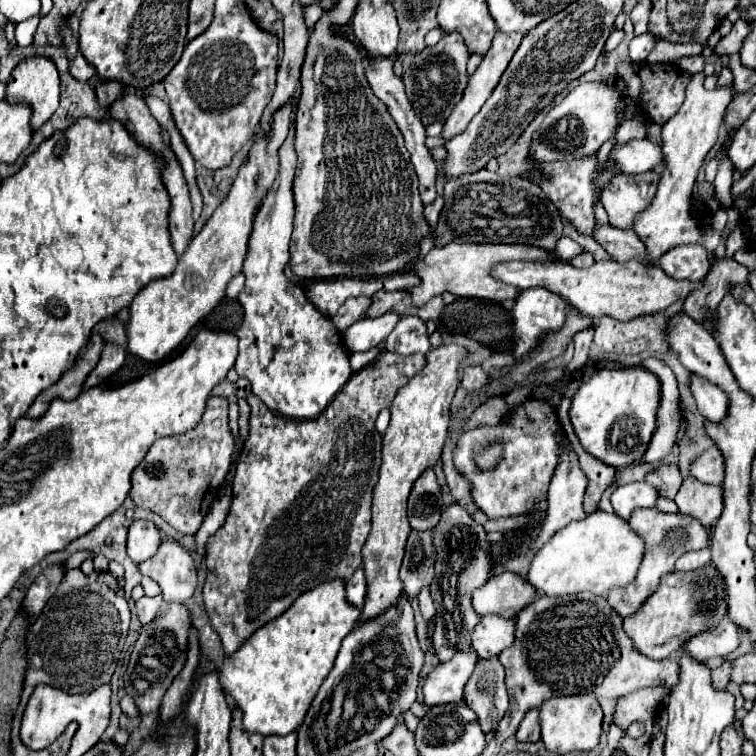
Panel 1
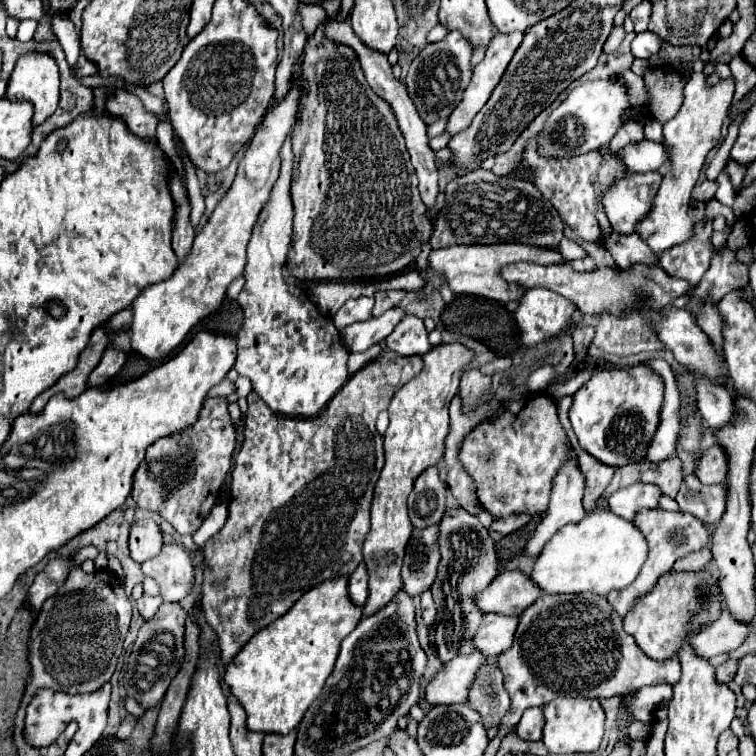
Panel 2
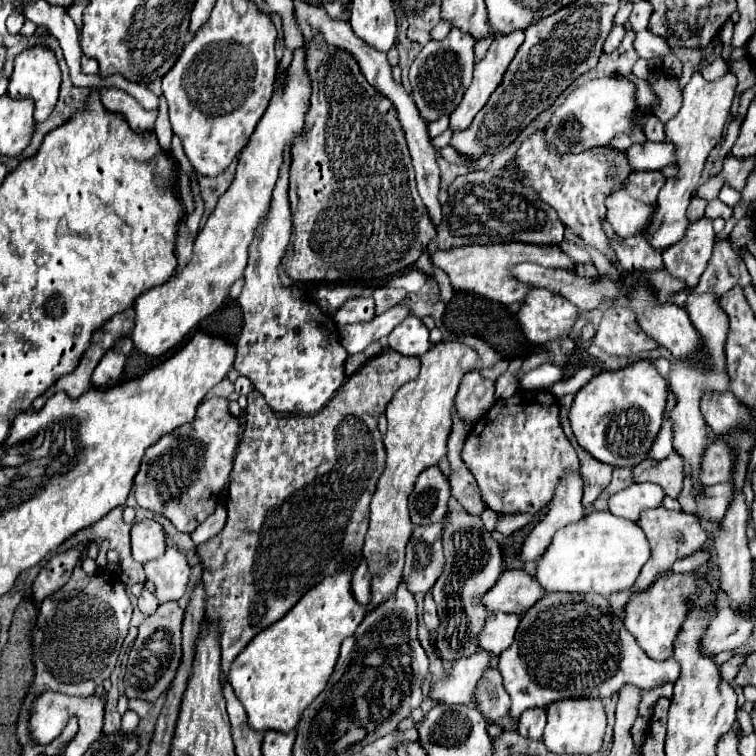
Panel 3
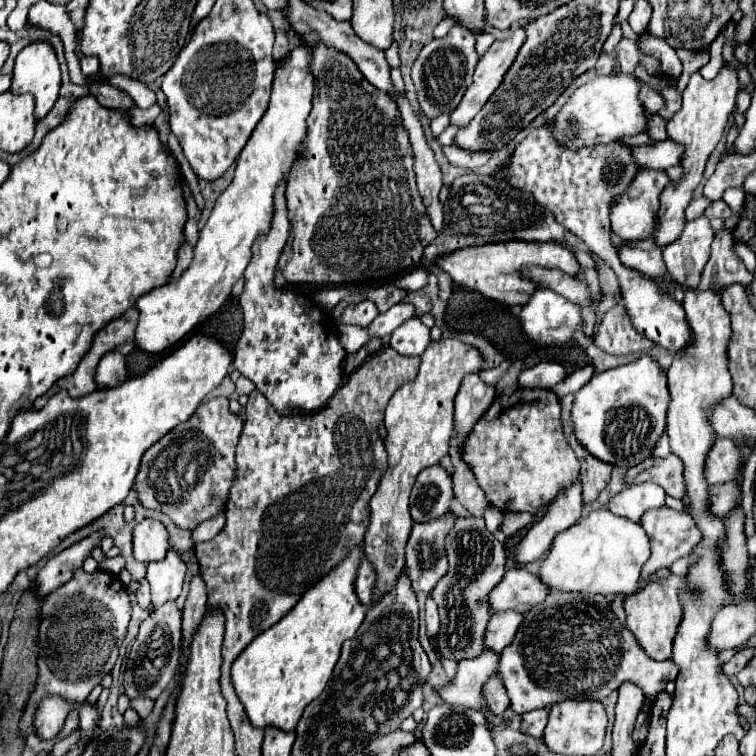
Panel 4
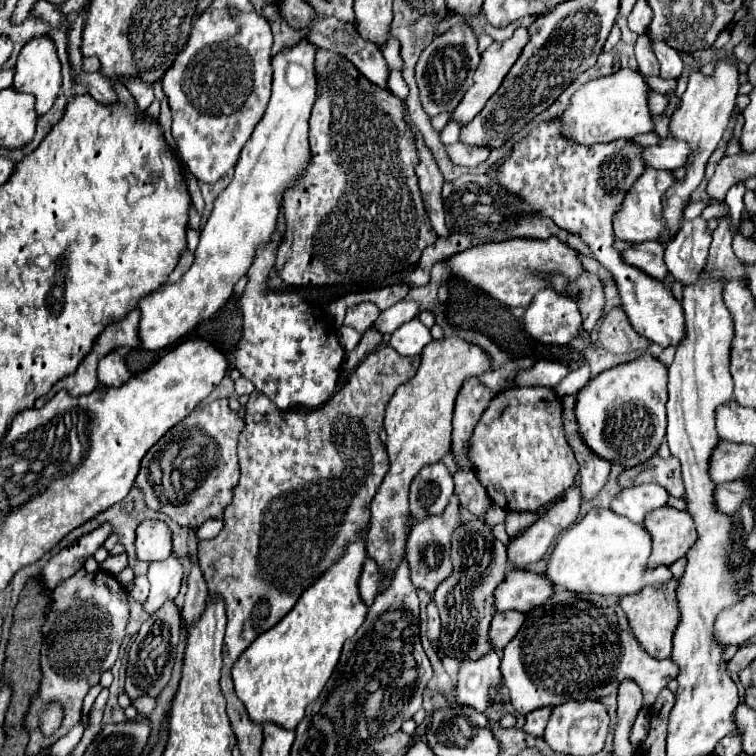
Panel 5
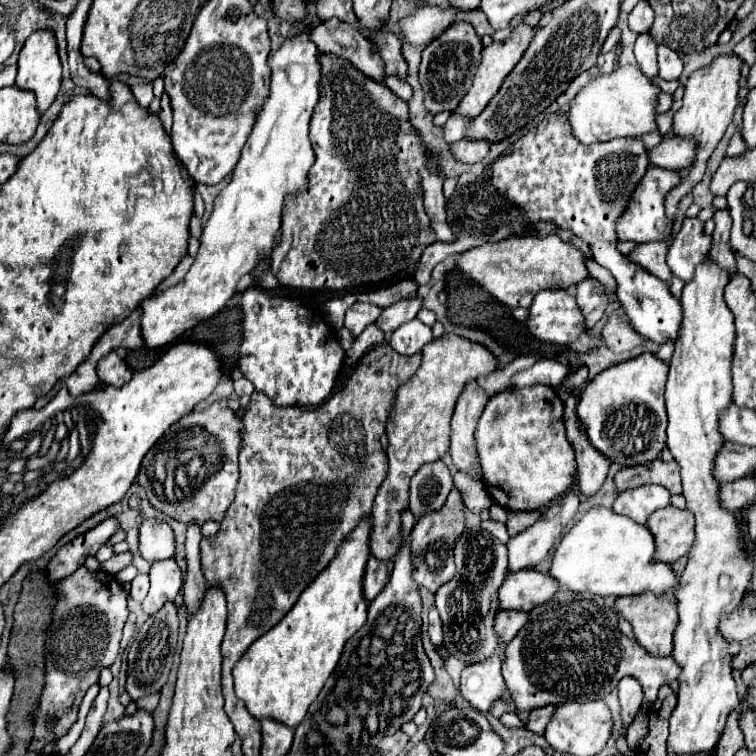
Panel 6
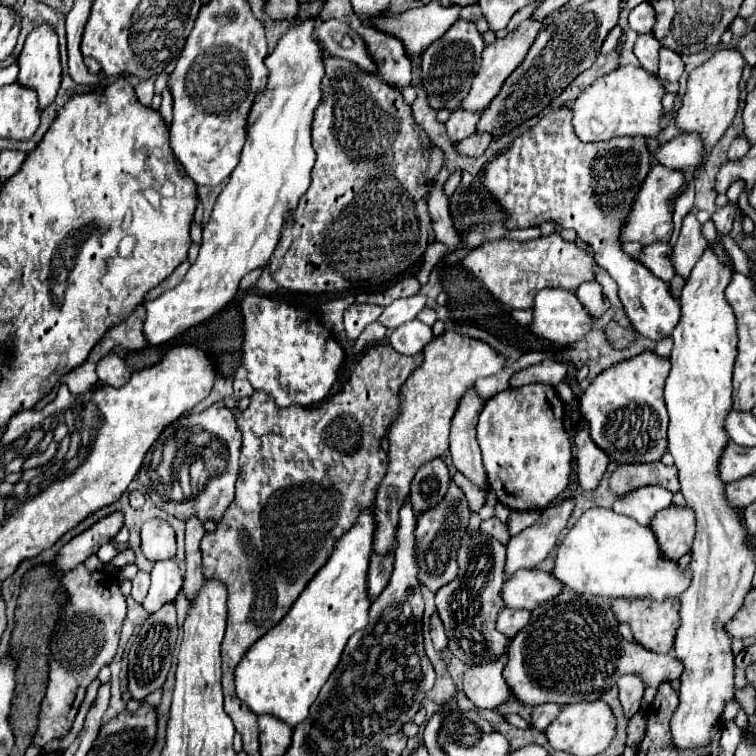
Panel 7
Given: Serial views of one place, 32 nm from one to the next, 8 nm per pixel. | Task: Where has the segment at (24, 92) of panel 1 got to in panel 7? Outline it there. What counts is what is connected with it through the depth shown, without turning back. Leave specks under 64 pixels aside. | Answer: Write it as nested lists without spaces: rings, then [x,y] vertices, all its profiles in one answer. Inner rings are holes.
[[[42,24],[34,28],[18,56],[18,80],[20,86],[32,88],[38,94],[38,108],[44,110],[56,98],[60,88],[60,56],[58,56],[58,36],[52,26]]]

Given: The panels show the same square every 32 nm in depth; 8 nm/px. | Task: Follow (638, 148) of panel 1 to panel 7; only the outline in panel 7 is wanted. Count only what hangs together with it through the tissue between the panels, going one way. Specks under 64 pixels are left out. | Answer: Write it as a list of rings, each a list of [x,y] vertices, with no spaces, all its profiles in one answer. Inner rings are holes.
[[[680,134],[674,140],[660,144],[654,158],[658,164],[672,168],[672,170],[686,170],[686,168],[696,168],[700,164],[704,150],[704,142],[700,136],[692,134]]]

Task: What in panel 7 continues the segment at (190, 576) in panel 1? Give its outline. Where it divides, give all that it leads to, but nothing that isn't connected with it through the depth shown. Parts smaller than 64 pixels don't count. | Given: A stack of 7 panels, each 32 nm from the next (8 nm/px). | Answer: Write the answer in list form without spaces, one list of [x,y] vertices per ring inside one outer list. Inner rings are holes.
[[[162,560],[162,562],[154,562],[150,570],[150,578],[152,578],[152,584],[142,606],[146,612],[152,614],[160,610],[166,602],[176,600],[178,592],[182,590],[182,572],[176,560]]]

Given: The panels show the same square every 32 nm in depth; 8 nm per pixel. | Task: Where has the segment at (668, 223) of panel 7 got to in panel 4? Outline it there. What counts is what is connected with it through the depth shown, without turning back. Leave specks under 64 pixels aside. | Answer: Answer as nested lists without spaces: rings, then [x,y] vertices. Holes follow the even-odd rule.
[[[640,170],[636,174],[636,180],[632,180],[632,184],[628,186],[628,192],[624,192],[624,196],[620,196],[616,204],[612,204],[612,212],[610,212],[612,232],[622,240],[652,238],[658,228],[658,208],[660,208],[658,196],[668,182],[670,178],[666,176],[664,170]]]

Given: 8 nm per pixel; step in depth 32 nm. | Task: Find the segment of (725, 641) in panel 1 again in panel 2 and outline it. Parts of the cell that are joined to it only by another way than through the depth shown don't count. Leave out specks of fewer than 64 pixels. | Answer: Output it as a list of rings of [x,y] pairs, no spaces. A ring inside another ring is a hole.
[[[726,608],[714,624],[706,626],[702,632],[694,636],[692,650],[698,652],[698,656],[704,660],[718,654],[730,654],[744,642],[748,632],[750,626],[734,620]]]

